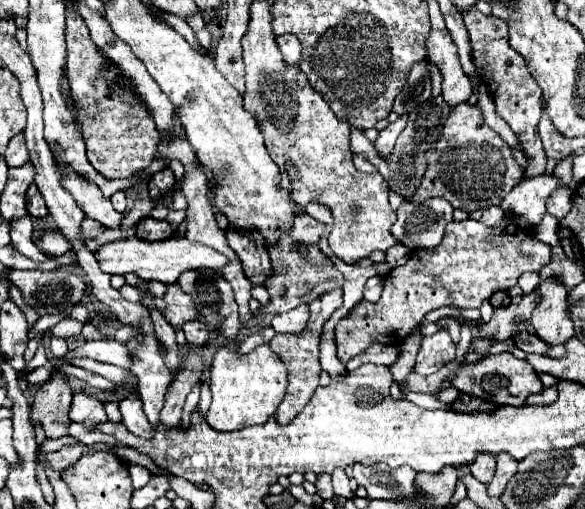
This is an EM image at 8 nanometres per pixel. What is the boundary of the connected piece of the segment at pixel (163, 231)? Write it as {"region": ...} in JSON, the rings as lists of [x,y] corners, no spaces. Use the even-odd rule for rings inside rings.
{"region":[[[146,218],[138,224],[138,238],[142,240],[168,240],[176,236],[176,228],[170,226],[166,220],[152,220]]]}

